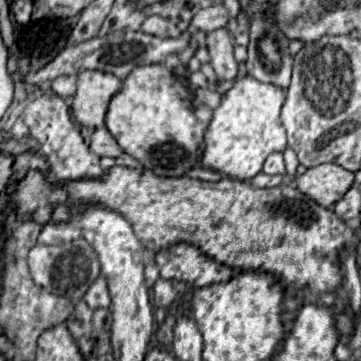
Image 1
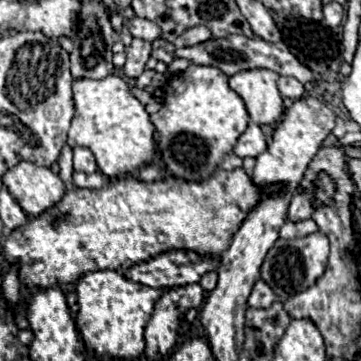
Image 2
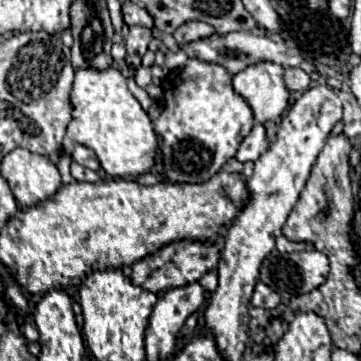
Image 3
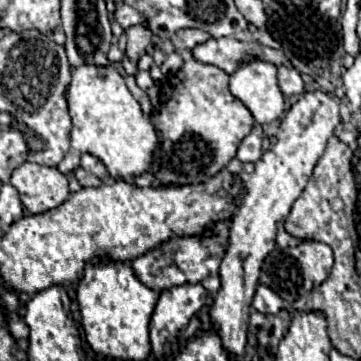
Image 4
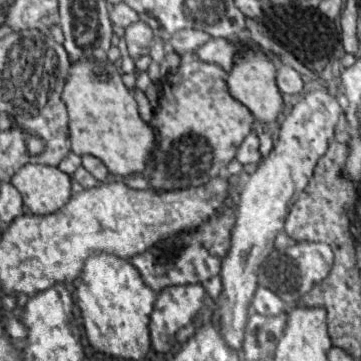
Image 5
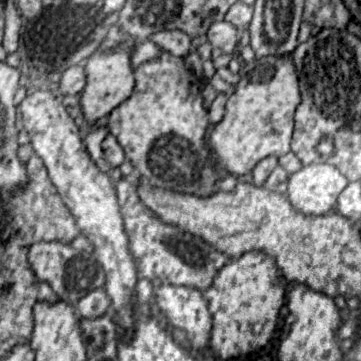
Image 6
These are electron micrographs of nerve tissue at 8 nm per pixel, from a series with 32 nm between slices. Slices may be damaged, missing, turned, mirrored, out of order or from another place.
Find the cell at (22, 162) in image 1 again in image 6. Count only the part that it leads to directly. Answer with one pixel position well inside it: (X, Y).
(2, 319)

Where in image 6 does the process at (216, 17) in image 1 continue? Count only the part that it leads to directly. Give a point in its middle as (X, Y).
(239, 15)

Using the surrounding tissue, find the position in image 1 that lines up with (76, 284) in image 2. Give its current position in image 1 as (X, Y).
(283, 288)

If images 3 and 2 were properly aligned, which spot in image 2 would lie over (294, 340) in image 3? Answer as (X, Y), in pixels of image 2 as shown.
(288, 344)

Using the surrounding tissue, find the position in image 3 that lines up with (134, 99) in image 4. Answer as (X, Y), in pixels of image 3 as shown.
(132, 98)

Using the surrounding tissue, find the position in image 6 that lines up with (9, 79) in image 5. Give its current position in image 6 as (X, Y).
(351, 79)

